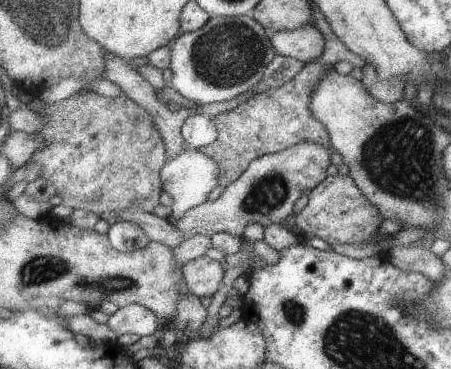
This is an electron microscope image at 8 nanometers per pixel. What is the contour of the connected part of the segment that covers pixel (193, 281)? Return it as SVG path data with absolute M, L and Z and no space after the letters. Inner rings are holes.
M204 255L186 262L181 269L190 293L199 298L212 298L221 287L226 266Z

